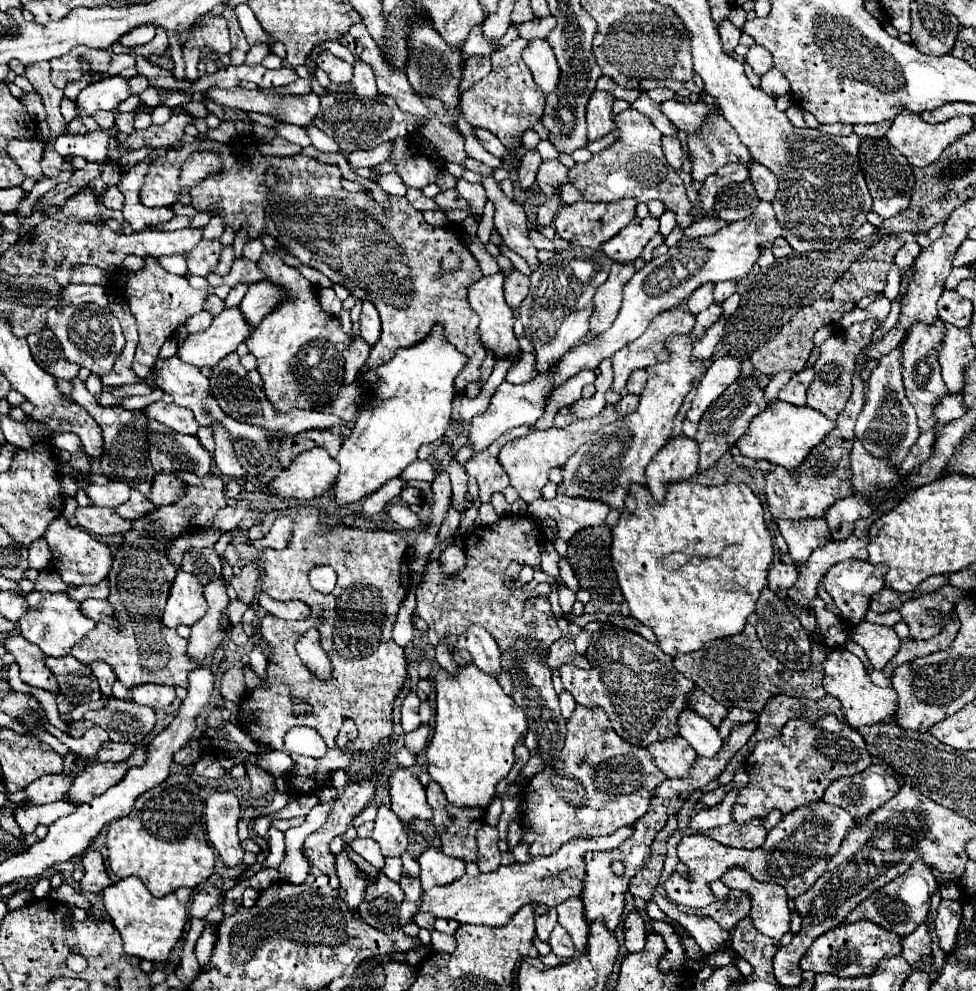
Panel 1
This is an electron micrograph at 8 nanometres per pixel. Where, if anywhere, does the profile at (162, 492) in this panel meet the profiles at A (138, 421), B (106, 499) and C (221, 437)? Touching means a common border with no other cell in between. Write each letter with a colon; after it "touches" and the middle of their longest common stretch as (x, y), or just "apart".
A: touches (151, 486)
B: apart
C: apart

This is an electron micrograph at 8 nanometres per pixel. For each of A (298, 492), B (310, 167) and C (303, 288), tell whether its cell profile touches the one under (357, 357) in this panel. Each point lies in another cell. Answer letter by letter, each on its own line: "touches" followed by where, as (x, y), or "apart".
A: apart
B: touches (367, 358)
C: touches (344, 361)

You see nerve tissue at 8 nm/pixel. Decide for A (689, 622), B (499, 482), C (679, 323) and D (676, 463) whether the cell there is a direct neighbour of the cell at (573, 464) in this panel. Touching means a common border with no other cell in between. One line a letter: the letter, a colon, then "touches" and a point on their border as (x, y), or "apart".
A: touches (629, 492)
B: apart
C: touches (668, 349)
D: touches (652, 459)

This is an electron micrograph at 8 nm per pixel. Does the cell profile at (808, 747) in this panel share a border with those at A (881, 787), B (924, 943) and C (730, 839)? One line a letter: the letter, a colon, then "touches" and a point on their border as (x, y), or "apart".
A: touches (843, 776)
B: apart
C: touches (747, 823)

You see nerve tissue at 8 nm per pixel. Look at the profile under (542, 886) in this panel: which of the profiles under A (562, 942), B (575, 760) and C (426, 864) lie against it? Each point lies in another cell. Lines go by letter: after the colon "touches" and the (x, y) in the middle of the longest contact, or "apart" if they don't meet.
A: apart
B: touches (584, 838)
C: touches (444, 884)

